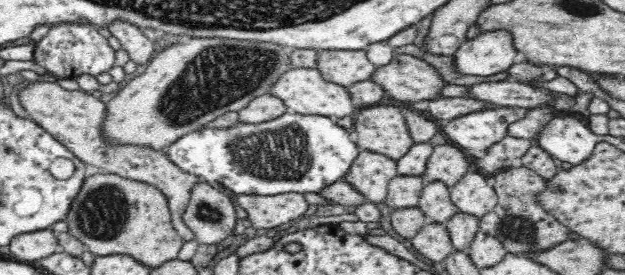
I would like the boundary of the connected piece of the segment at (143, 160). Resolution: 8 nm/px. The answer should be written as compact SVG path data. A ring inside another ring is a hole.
M36 82L19 92L19 100L29 113L29 119L34 120L51 136L59 139L79 160L91 166L102 168L105 172L117 174L139 182L156 186L167 197L168 207L173 226L183 239L183 242L195 240L195 233L183 222L181 216L187 208L191 188L201 178L181 170L168 156L165 150L155 150L150 146L137 144L118 144L110 142L104 136L103 125L107 118L107 105L81 89L66 90L57 83Z

